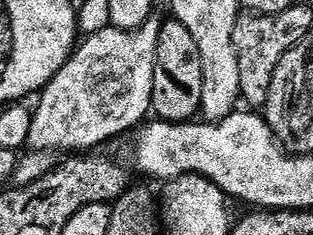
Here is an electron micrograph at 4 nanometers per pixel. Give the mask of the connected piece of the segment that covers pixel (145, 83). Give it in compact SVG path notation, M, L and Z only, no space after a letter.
M153 18L134 30L109 26L100 33L89 35L84 40L85 44L83 41L73 51L72 57L64 63L62 70L58 70L58 74L54 74L52 81L39 93L40 105L32 112L27 147L34 152L49 154L84 154L89 150L96 150L99 144L104 144L123 132L131 133L137 126L143 125L146 120L144 115L152 112L154 54L158 46L160 25L161 21Z

